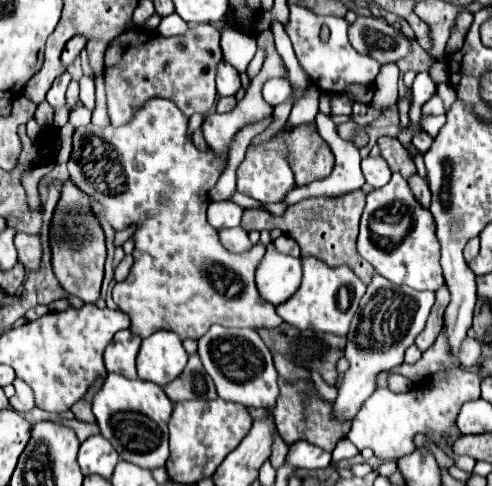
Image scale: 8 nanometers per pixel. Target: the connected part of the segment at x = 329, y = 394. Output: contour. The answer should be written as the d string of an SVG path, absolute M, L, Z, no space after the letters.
M313 372L311 378L315 380L315 386L317 386L317 392L319 392L321 398L325 398L325 400L335 400L335 396L337 396L337 388L335 388L335 386L329 386L329 384L321 378L319 372Z

